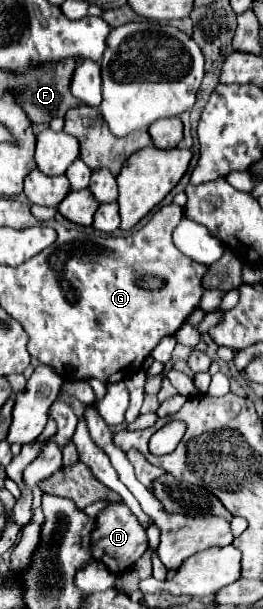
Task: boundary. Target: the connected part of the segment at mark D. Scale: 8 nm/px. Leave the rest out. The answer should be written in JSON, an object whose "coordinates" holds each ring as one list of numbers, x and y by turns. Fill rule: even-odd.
{"coordinates":[[125,503,111,505,103,509,95,519,95,531,93,531,93,557,95,561,105,563,105,567,111,573,123,573,133,565,149,547,149,539,145,529,139,525,137,517,131,513,131,509]]}

